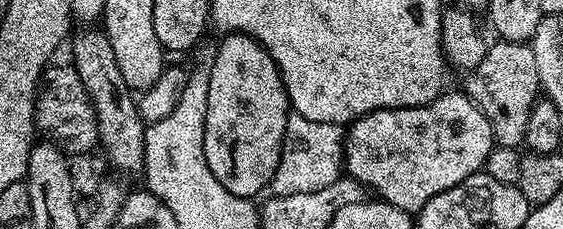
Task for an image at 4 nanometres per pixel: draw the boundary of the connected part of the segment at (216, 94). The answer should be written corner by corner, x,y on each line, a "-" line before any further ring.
229,33
217,47
213,63
208,64
209,88
207,89
207,117
205,118
205,156
211,173
231,193
257,197
261,190
273,182
273,174
279,165
281,142
285,136
287,117
291,113
289,94
281,80
281,70
267,53
264,45
249,35

